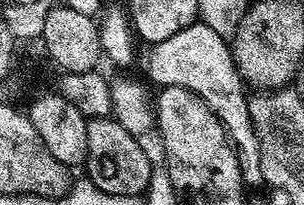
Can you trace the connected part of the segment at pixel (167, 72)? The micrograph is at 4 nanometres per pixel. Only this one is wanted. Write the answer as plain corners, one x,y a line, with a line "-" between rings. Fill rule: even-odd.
197,20
192,25
182,28
182,32
170,36
170,40
162,40
155,43
149,50
152,51
148,54
148,74
157,82
157,87
184,86
190,92
197,94
220,117
220,123
223,124
224,130
236,151
236,159
240,165
245,187
263,187
265,181
262,174
262,152
260,151
260,141
256,135
256,129
248,111
249,95
247,93
244,94
246,83
236,71
236,65
232,59
232,52
226,38

